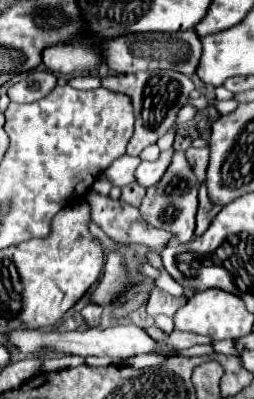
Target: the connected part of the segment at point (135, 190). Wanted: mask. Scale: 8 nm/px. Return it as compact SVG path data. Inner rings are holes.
M133 182L133 184L127 184L127 186L123 186L121 200L129 202L131 206L139 206L139 202L143 200L143 194L145 194L145 188L143 188L143 186L139 186L137 182Z

